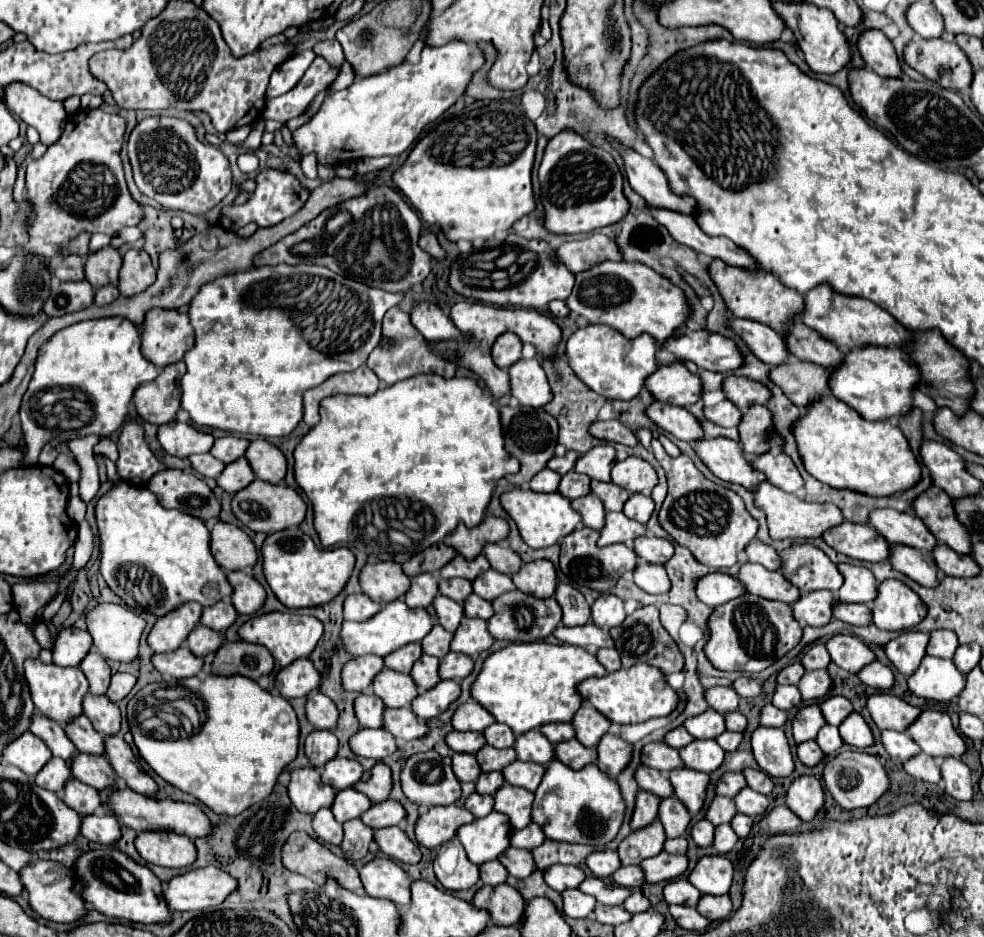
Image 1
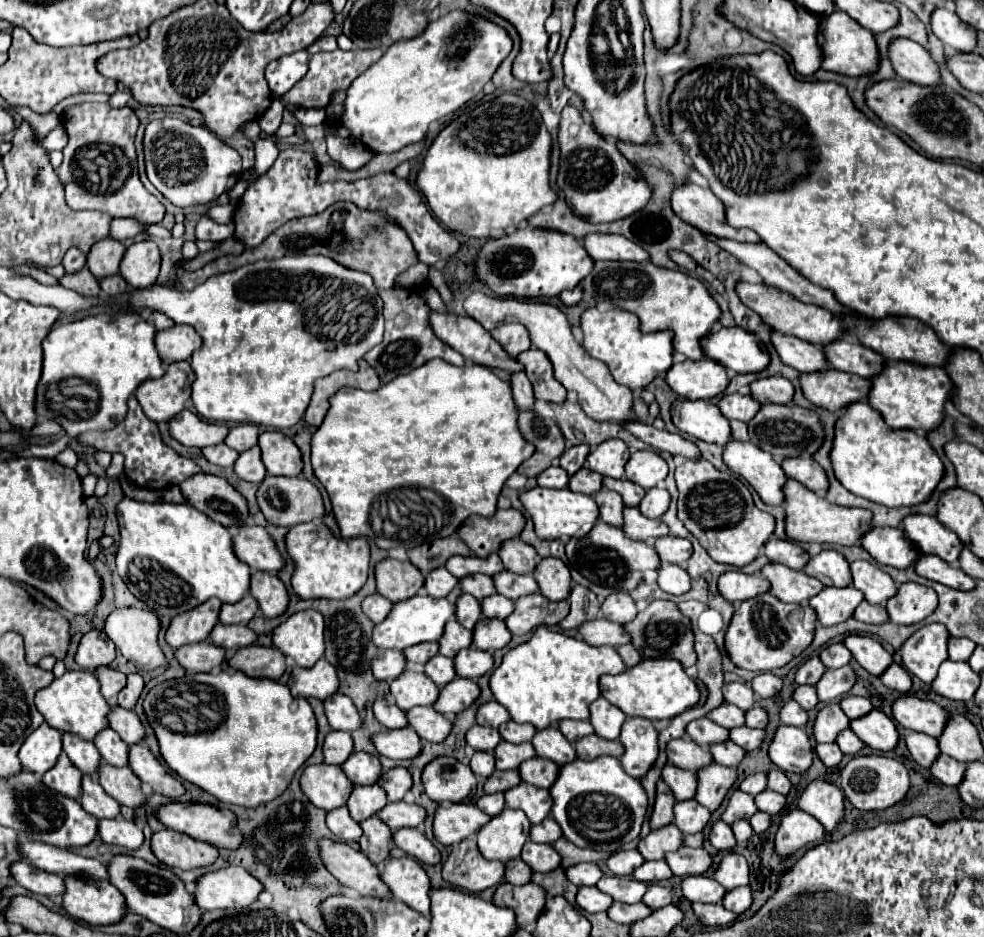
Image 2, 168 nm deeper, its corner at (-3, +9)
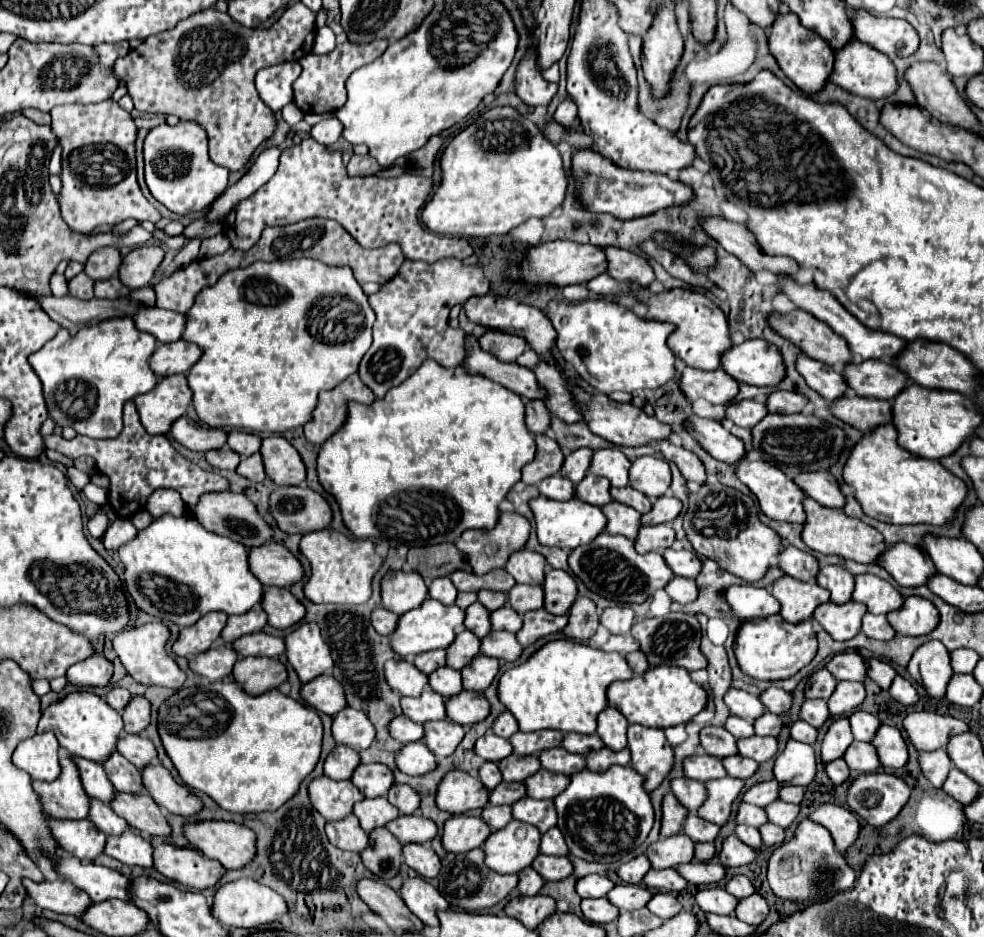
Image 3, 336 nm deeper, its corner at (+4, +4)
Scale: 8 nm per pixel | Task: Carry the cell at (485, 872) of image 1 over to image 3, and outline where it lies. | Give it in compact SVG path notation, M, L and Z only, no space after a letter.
M526 867L518 873L518 887L516 889L520 895L536 895L542 885L544 885L544 879L532 867Z

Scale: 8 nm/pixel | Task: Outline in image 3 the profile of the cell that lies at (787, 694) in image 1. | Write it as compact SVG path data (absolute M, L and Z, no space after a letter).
M804 699L800 707L800 717L818 729L830 717L826 701L824 699Z

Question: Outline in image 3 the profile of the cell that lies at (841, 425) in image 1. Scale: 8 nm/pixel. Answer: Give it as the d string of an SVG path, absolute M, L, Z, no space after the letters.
M892 423L874 427L862 437L862 447L850 451L842 469L844 483L854 489L862 511L884 523L930 523L942 525L952 519L952 513L966 495L966 485L946 471L938 461L922 459L896 443L896 429Z

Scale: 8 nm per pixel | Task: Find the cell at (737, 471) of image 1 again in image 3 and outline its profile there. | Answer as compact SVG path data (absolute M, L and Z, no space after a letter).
M742 457L742 461L738 461L734 469L736 469L736 477L756 495L760 511L766 517L776 521L788 521L788 523L804 523L806 519L802 509L804 491L800 491L800 487L790 477L786 477L776 467L770 467L770 463L766 461L750 461L748 457Z

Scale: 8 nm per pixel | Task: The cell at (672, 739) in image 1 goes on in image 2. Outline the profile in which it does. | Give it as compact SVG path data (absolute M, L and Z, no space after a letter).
M699 718L687 726L687 736L701 746L713 746L729 740L729 730L711 722L709 718Z

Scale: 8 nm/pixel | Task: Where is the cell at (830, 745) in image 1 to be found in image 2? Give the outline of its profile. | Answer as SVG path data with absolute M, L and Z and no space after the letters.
M843 730L841 738L837 738L837 744L839 744L841 752L847 756L857 756L865 748L865 742L859 740L859 736L853 730Z

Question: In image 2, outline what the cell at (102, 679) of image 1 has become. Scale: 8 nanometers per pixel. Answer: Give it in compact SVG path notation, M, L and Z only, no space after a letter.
M105 666L105 668L97 668L97 680L101 682L101 692L105 694L107 702L117 704L117 694L125 688L127 676L119 670Z

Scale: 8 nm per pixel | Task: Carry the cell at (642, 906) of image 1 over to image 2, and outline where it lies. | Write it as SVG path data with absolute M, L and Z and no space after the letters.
M651 884L647 894L643 896L643 902L647 906L651 906L653 910L669 906L669 904L673 904L673 892L671 892L671 888L665 888L661 884Z

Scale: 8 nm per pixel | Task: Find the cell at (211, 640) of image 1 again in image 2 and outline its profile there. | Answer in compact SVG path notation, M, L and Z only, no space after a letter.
M217 624L213 628L213 634L209 636L213 644L229 650L229 652L235 652L239 648L245 648L245 646L251 646L257 642L259 634L255 634L251 628L243 626L243 624L233 624L233 626L225 626L225 624Z

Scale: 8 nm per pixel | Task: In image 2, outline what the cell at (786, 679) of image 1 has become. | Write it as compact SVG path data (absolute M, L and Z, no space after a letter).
M811 658L811 660L807 660L807 662L799 668L795 680L797 680L799 686L803 686L803 684L815 686L815 684L821 680L821 676L825 674L825 670L827 670L827 668L823 666L823 662L821 662L819 658Z

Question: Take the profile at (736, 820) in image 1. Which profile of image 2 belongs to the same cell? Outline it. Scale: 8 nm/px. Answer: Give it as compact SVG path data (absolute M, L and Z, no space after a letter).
M765 812L753 814L753 818L749 818L749 822L751 822L751 826L753 826L753 830L755 830L757 834L761 834L761 832L765 832L765 830L771 828L771 816L765 814Z

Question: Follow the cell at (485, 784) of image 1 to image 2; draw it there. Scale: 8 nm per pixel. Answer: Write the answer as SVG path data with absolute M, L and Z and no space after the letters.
M495 770L489 776L489 780L487 780L483 790L485 790L485 794L495 794L495 792L507 792L507 790L519 786L519 784L521 784L521 776L519 776L517 770L511 770L511 772Z

